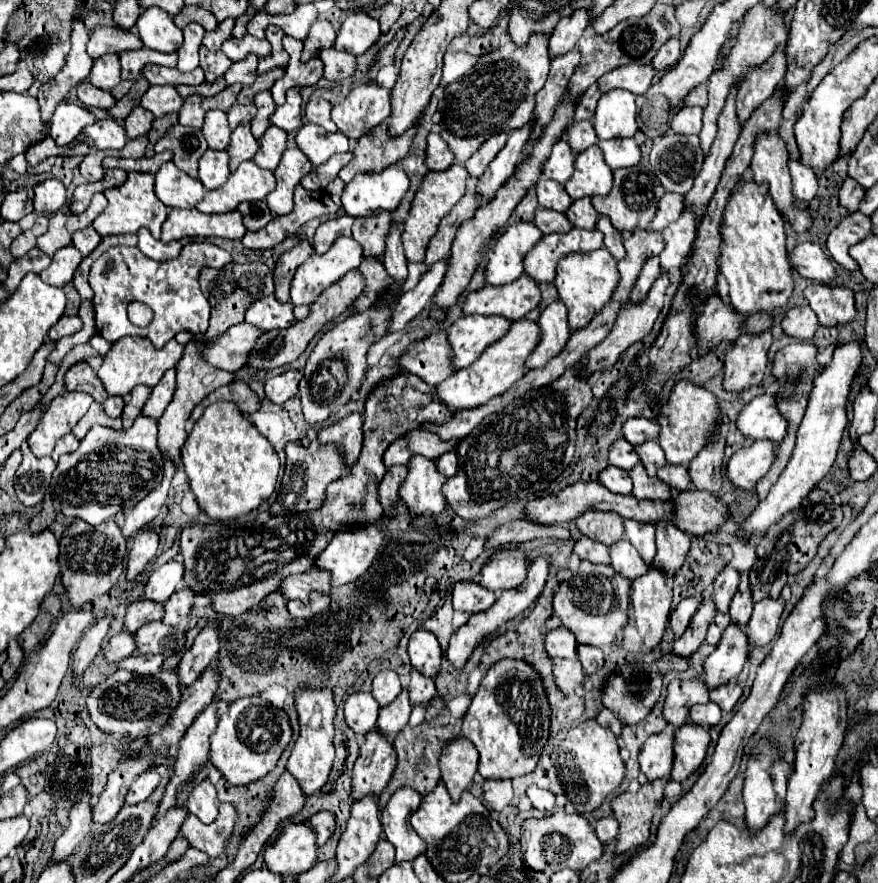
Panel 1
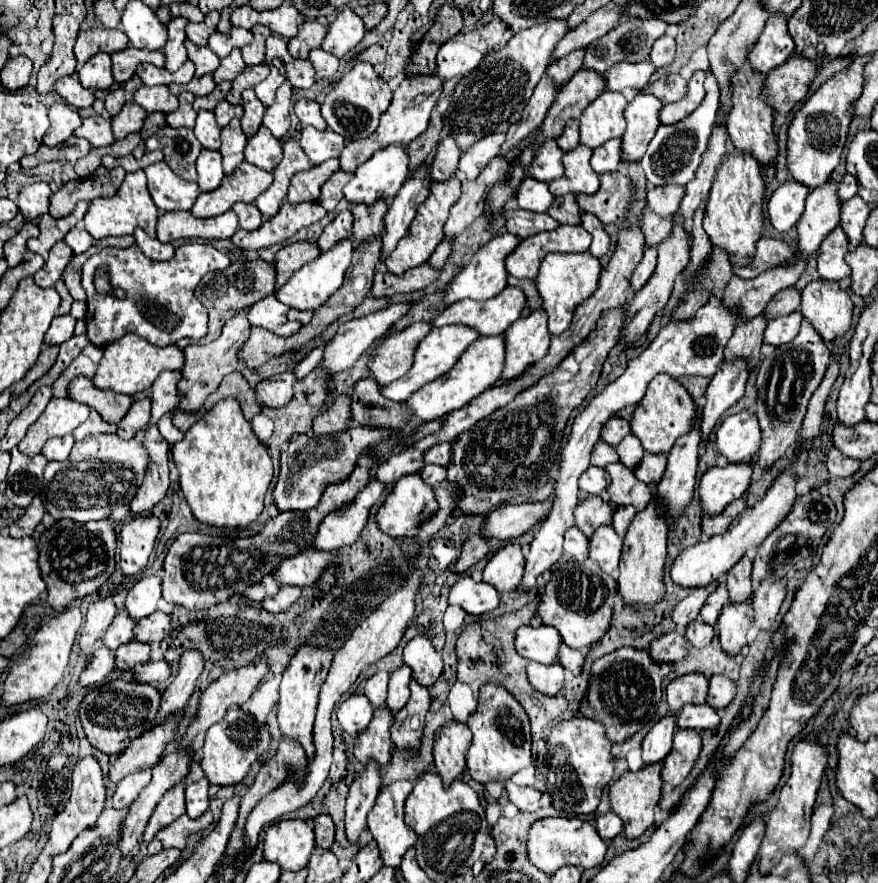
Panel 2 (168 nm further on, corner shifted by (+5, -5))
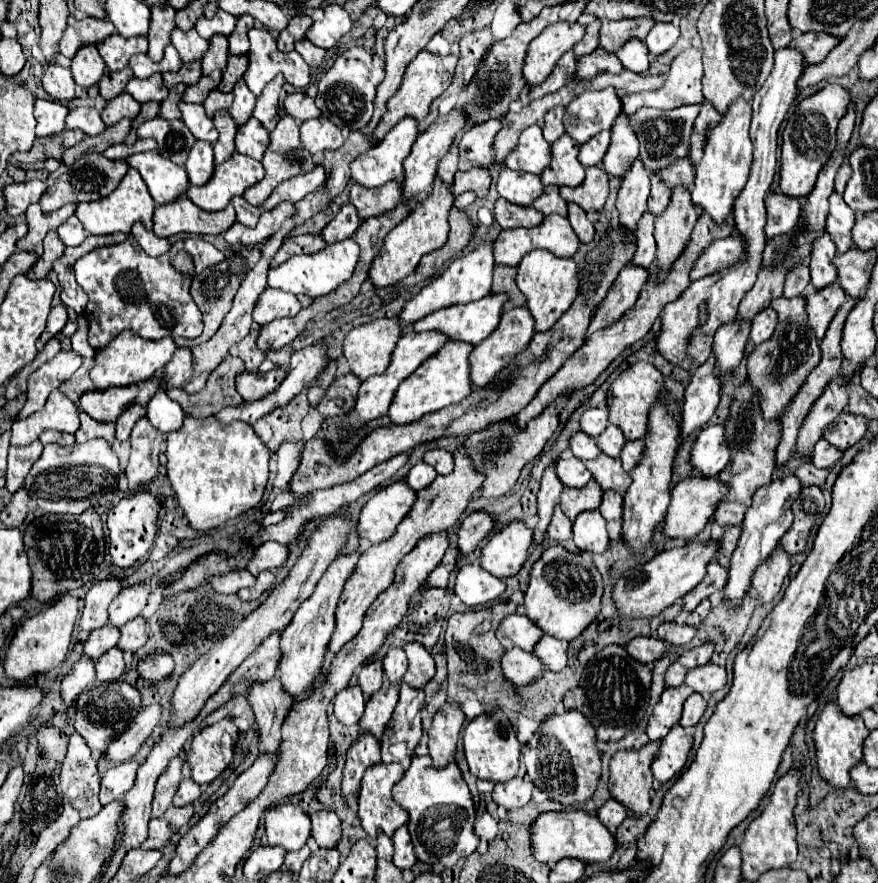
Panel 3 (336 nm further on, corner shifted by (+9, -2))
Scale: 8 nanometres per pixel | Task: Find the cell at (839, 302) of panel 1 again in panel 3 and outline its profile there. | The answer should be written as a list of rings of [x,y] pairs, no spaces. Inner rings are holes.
[[[833,282],[821,290],[815,290],[813,294],[805,294],[805,306],[807,306],[807,318],[811,328],[815,330],[815,336],[821,340],[837,314],[839,306],[845,302],[843,288]]]

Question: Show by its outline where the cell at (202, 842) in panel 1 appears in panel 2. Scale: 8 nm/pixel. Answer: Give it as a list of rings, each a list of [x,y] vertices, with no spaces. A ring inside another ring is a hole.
[[[205,811],[205,813],[203,813],[201,817],[197,817],[197,819],[189,819],[187,815],[181,815],[177,821],[173,821],[171,825],[167,825],[165,829],[161,829],[155,837],[161,841],[163,849],[171,849],[171,847],[183,849],[189,835],[199,833],[199,831],[211,827],[211,823],[213,823],[211,811]]]

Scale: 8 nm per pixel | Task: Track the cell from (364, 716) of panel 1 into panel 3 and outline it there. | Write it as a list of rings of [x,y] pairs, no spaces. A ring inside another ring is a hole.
[[[349,686],[335,696],[333,704],[335,704],[337,720],[345,726],[351,726],[361,720],[363,708],[365,708],[365,698],[363,698],[363,692],[359,686]]]

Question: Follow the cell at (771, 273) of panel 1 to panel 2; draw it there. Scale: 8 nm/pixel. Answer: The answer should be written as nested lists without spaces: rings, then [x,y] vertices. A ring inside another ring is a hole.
[[[733,149],[731,153],[727,153],[715,171],[715,179],[705,205],[703,229],[707,231],[711,243],[727,249],[731,263],[739,263],[741,267],[751,263],[755,253],[755,243],[757,239],[761,239],[763,193],[765,193],[765,183],[761,179],[759,161],[747,151]]]

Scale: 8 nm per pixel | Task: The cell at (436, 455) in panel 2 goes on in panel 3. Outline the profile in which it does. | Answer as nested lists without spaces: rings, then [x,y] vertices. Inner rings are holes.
[[[431,448],[425,452],[423,460],[431,464],[439,474],[451,474],[453,472],[453,454],[443,448]]]

